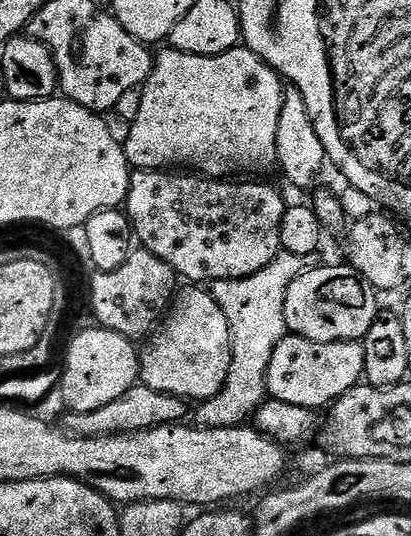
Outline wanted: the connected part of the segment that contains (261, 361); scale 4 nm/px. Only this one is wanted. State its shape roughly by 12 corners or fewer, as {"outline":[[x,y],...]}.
{"outline":[[283,251],[244,279],[210,284],[231,330],[223,392],[200,427],[246,424],[268,398],[288,334],[286,290],[309,267]]}

